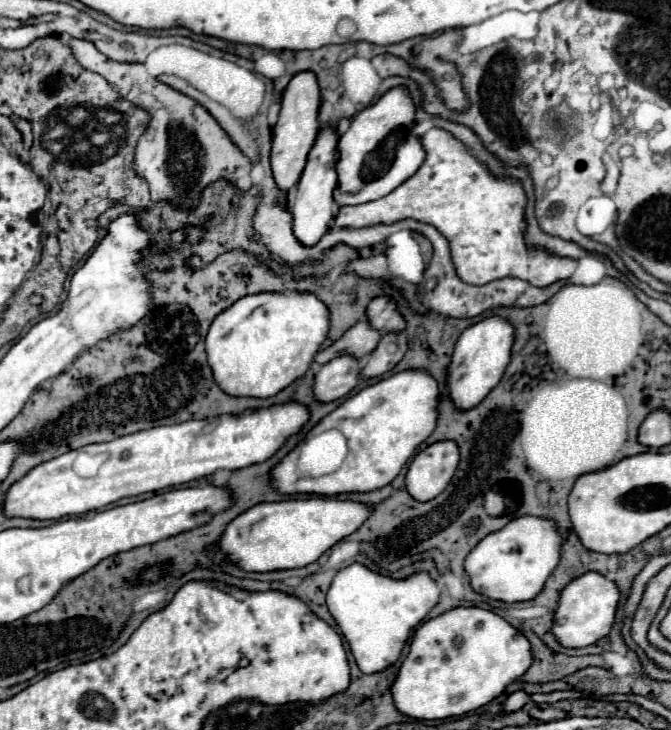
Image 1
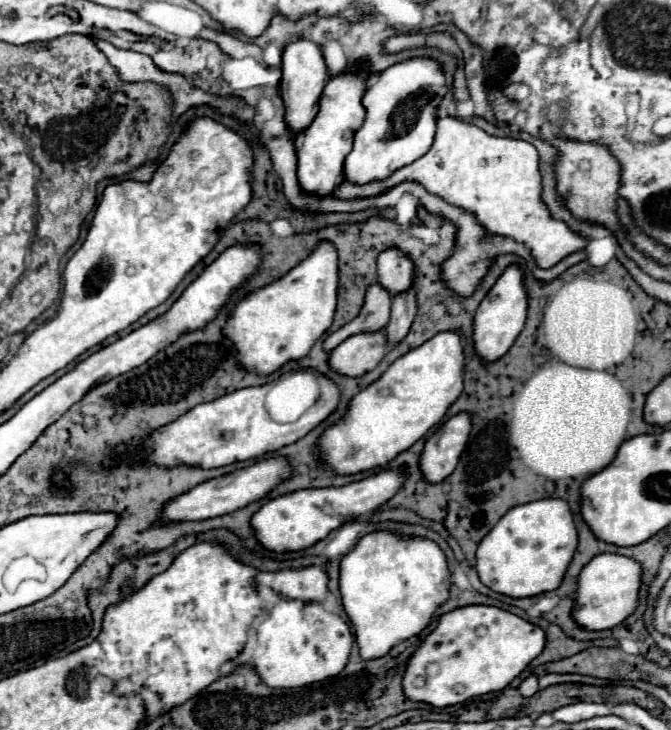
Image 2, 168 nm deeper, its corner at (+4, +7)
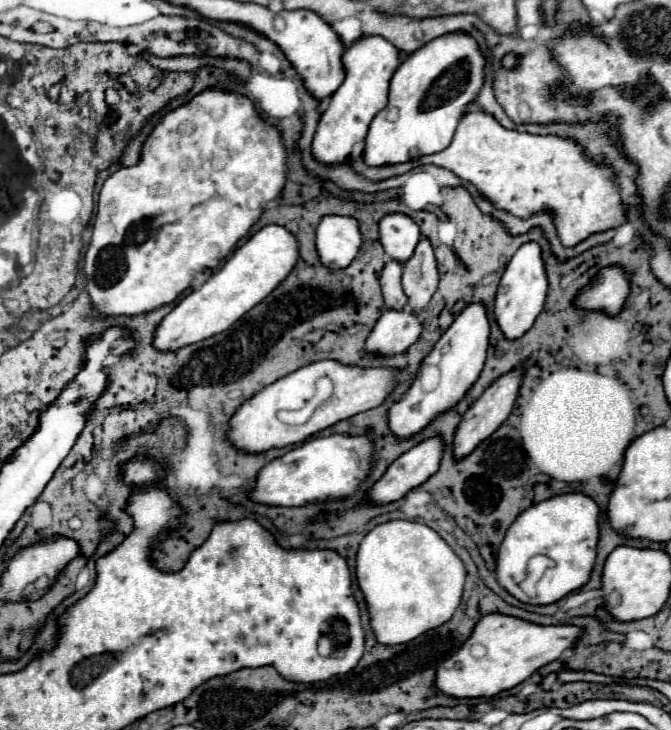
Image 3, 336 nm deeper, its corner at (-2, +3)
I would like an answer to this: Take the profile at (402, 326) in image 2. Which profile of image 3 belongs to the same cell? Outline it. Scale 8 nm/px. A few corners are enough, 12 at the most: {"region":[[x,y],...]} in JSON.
{"region":[[426,236],[404,264],[408,308],[422,312],[438,288],[438,264]]}

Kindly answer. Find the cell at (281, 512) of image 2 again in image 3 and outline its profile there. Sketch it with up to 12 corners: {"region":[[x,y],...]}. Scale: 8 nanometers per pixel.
{"region":[[444,440],[404,452],[374,484],[370,500],[388,504],[438,470]]}

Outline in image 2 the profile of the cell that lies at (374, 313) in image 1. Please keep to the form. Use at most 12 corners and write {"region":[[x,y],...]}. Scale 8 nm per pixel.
{"region":[[400,250],[378,256],[376,282],[390,294],[412,286],[412,260]]}

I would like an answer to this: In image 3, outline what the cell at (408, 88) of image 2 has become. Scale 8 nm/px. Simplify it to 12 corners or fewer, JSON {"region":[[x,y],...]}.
{"region":[[462,30],[412,52],[370,124],[366,164],[448,148],[484,86]]}

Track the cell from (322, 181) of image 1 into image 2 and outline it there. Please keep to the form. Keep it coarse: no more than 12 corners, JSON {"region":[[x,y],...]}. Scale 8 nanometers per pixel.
{"region":[[338,74],[302,136],[300,190],[332,194],[364,120],[366,74]]}

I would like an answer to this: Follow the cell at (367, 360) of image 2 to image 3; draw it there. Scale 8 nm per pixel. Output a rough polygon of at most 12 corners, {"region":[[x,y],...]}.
{"region":[[386,310],[366,340],[382,356],[404,352],[422,334],[412,310]]}

